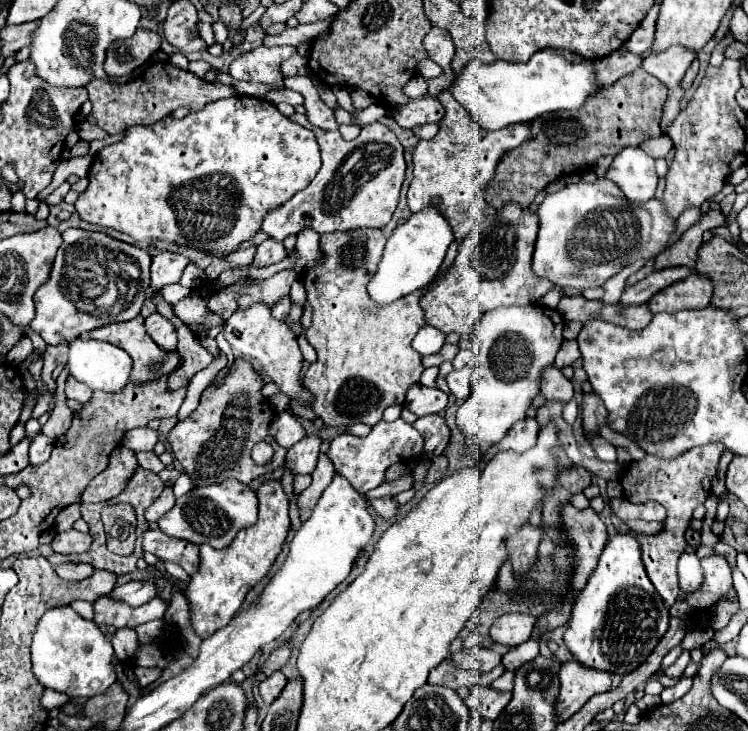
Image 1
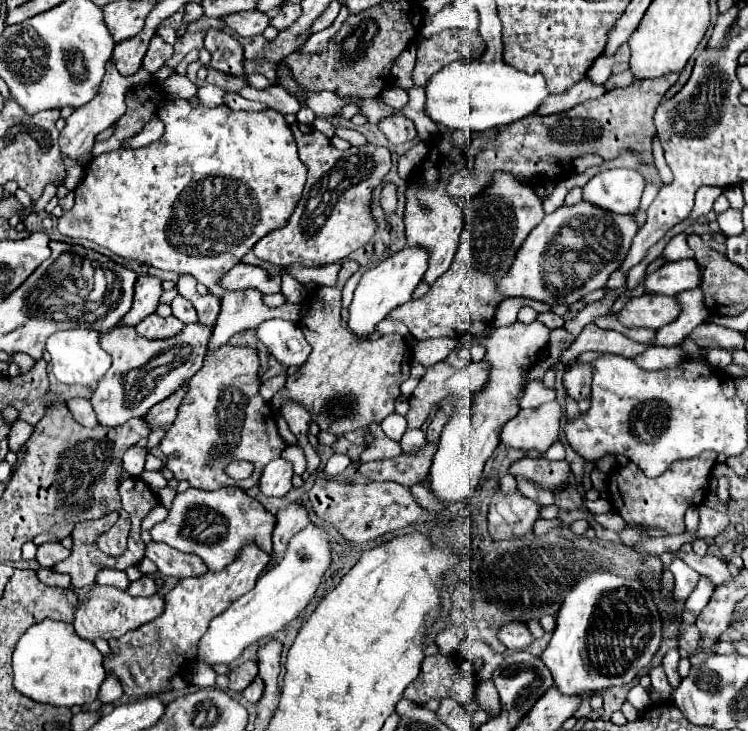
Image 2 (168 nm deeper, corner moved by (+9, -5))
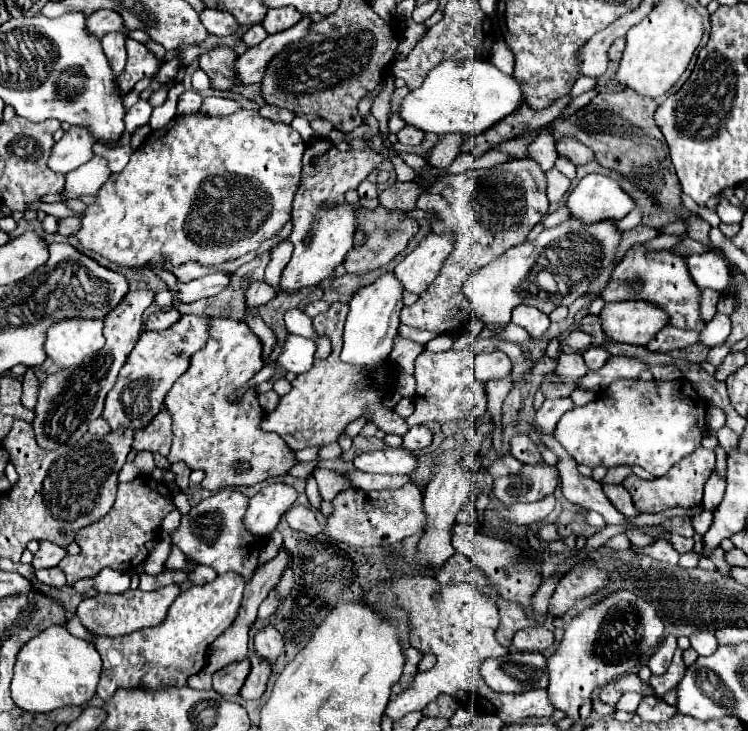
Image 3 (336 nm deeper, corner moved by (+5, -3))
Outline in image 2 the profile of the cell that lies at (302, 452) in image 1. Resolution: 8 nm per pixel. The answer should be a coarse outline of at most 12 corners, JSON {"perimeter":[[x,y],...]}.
{"perimeter":[[277,458],[261,474],[265,496],[283,498],[291,490],[293,466]]}

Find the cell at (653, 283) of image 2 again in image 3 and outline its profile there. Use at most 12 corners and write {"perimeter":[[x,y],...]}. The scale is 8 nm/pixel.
{"perimeter":[[703,252],[687,258],[699,288],[721,292],[731,284],[723,254]]}

